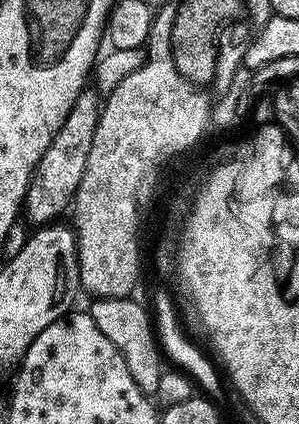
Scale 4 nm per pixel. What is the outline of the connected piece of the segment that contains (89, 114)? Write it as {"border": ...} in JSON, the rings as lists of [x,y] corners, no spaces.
{"border":[[[86,89],[80,94],[66,121],[62,121],[54,141],[50,141],[46,153],[42,153],[42,161],[38,161],[34,169],[26,196],[26,219],[28,215],[32,225],[47,225],[57,220],[62,211],[67,212],[71,208],[82,181],[82,173],[86,173],[86,157],[90,153],[90,145],[100,120],[102,103],[96,97],[97,92],[92,89]]]}

